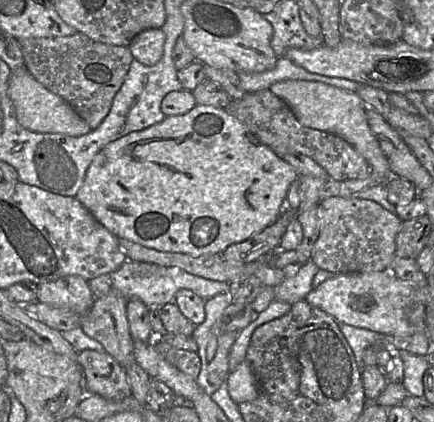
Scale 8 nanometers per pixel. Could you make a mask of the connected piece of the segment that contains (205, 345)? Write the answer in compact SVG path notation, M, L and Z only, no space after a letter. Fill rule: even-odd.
M227 291L216 294L214 297L205 300L205 320L202 324L196 325L192 337L198 345L197 354L201 360L201 370L196 378L197 384L204 392L211 396L217 391L221 384L226 381L229 373L228 357L229 351L237 338L238 332L222 332L221 319L225 310L232 304L230 294Z

